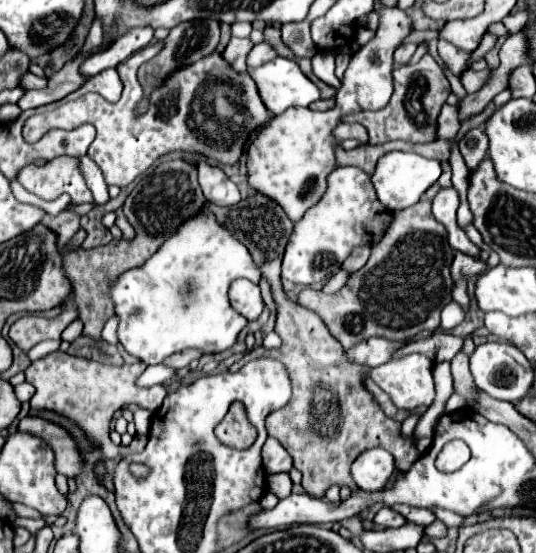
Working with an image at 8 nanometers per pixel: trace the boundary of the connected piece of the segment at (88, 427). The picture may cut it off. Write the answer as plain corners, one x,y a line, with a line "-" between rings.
58,350
40,360
33,361
25,371
26,382
36,388
34,396
30,399
30,407
32,410
54,410
58,414
72,418
92,440
96,440
100,444
102,458
126,458
126,454
142,452
142,448
148,442
148,436
136,434
128,446
115,445
109,437
112,414
122,404
138,404
140,408
154,412
160,408
160,404
166,396
164,386
152,386
148,390
148,394
144,390
136,388
134,382
144,370
146,370
146,364
142,364
142,362
136,362
130,366
128,364
110,366
110,364
94,362
88,358
78,358
78,356

